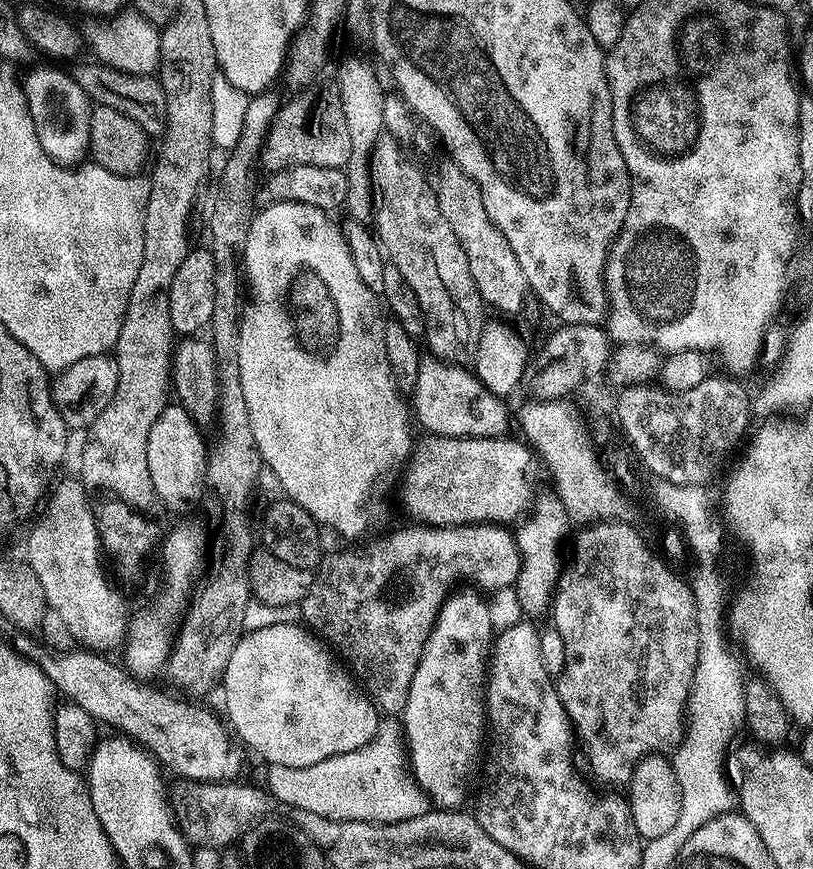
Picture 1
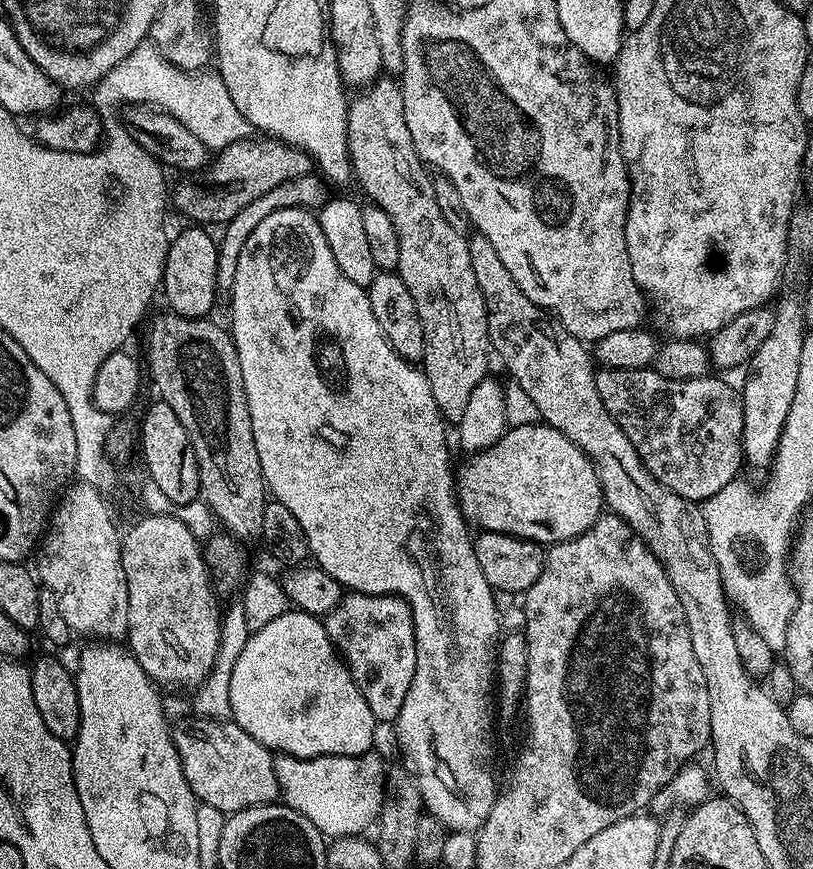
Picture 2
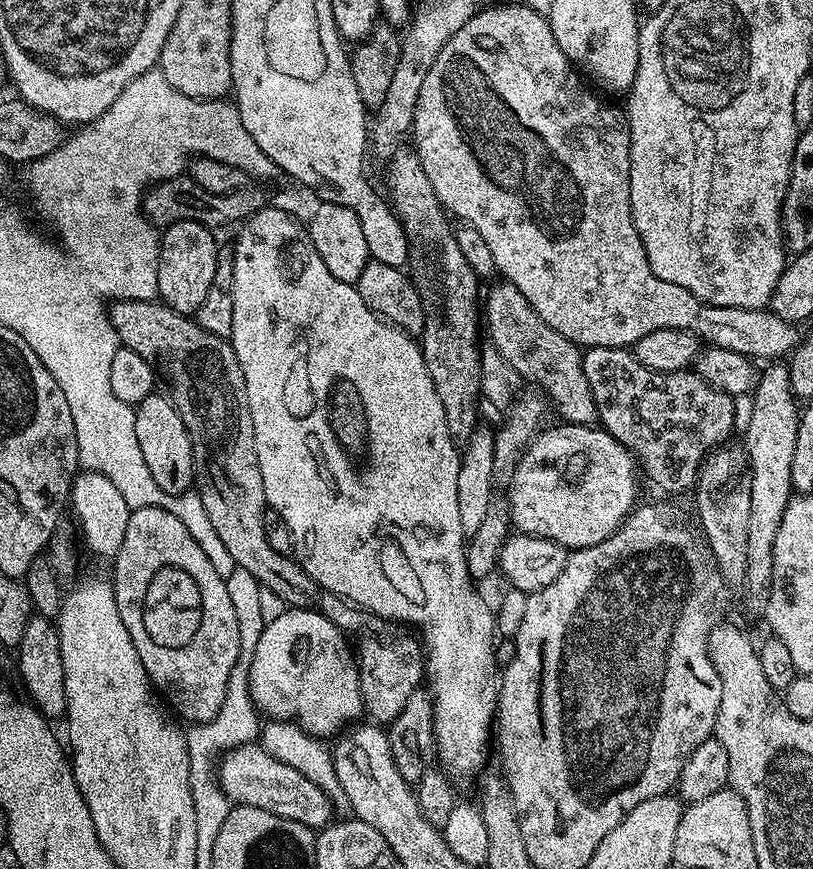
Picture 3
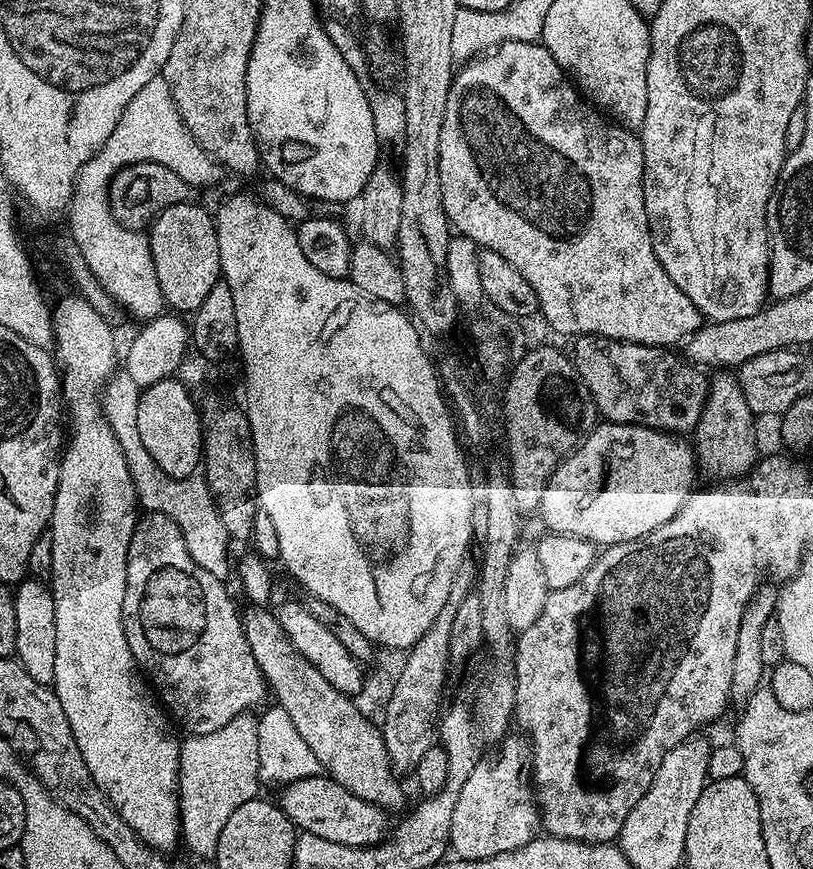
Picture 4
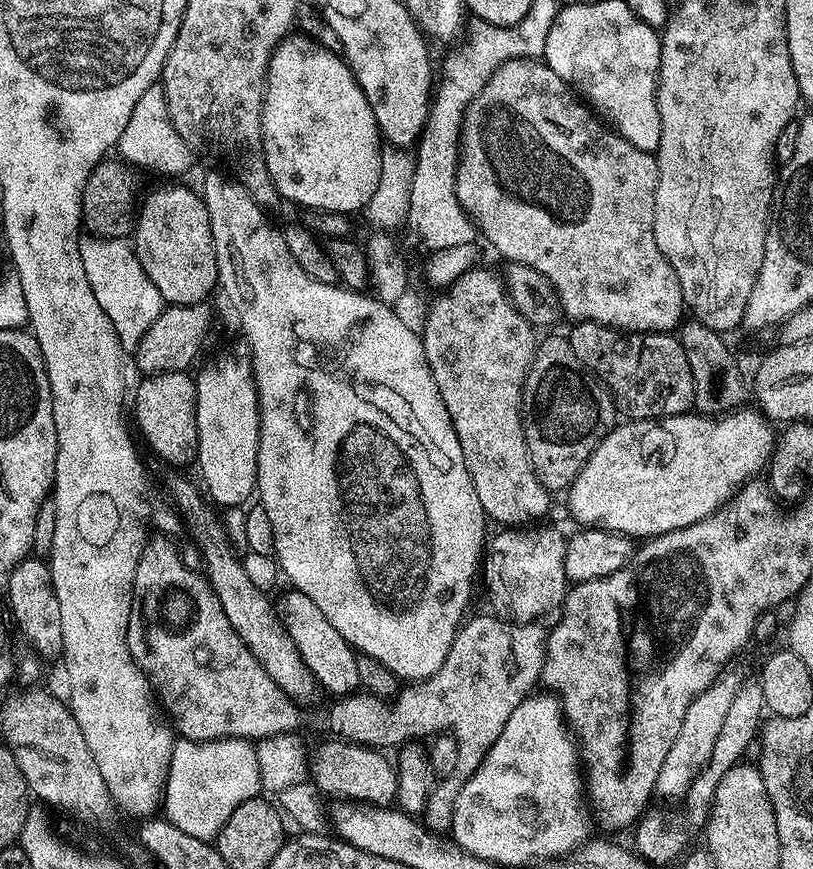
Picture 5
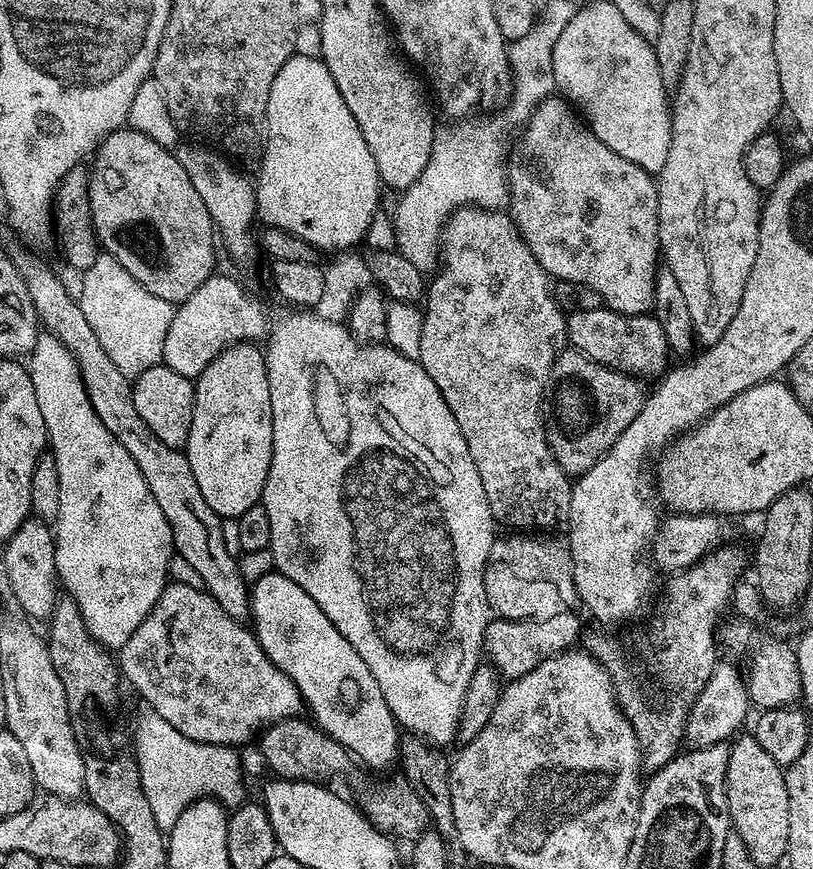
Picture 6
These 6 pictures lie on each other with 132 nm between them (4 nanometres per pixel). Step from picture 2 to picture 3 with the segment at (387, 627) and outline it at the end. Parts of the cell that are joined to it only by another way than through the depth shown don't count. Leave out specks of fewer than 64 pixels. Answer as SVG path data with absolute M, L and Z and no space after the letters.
M372 638L376 640L364 640L358 648L358 663L360 666L360 689L362 690L362 702L364 712L369 721L380 726L388 726L392 720L398 718L410 699L410 694L421 687L426 676L426 653L421 641L416 640L380 640L384 638Z

